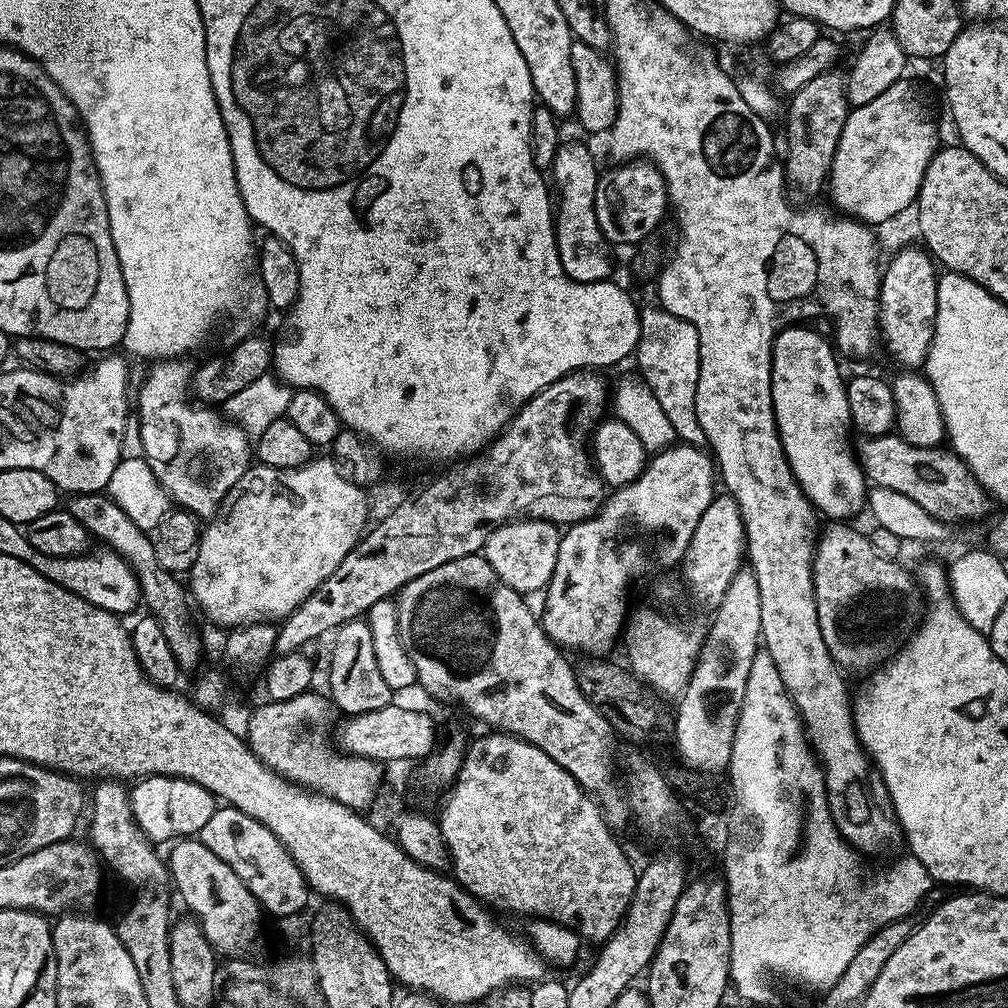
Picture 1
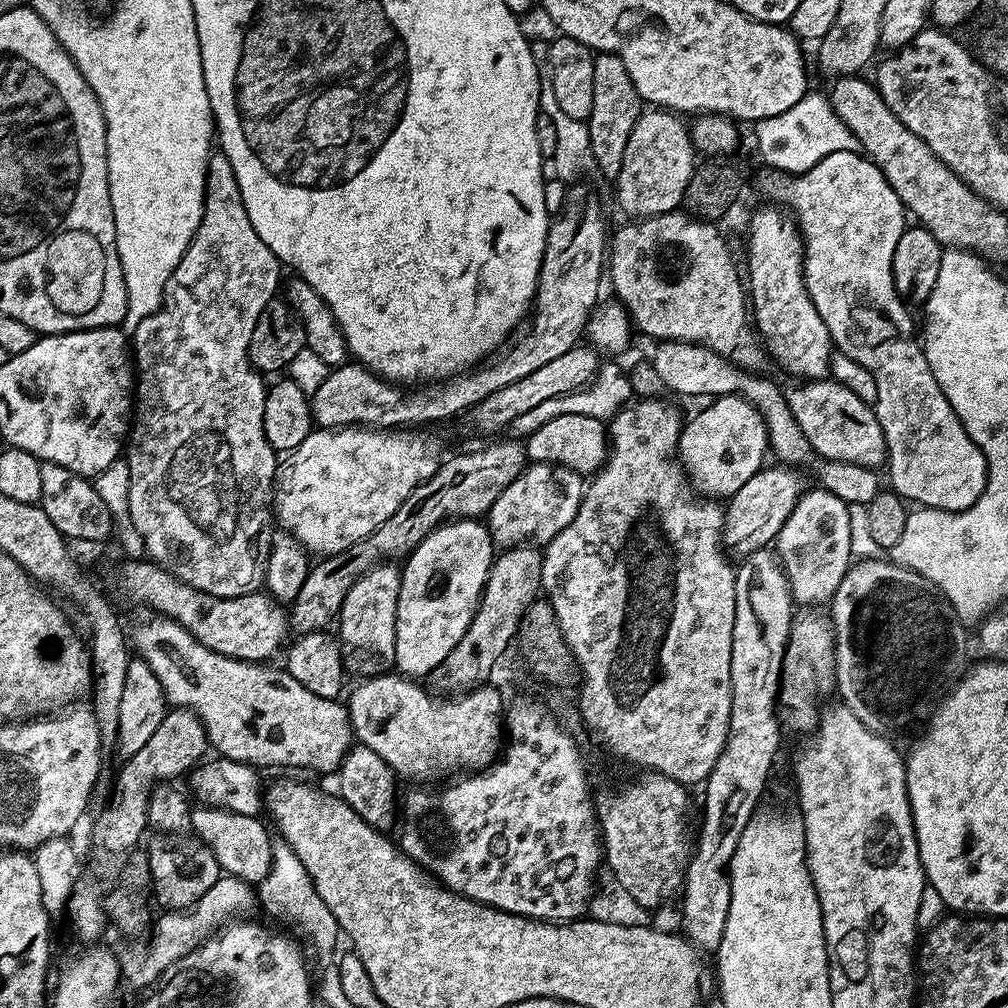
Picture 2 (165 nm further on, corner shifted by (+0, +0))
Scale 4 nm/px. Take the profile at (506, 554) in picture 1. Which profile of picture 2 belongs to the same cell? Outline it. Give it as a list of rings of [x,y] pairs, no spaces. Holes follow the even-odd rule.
[[[529,463],[520,477],[498,494],[486,514],[493,545],[501,549],[524,546],[529,542],[547,546],[554,537],[562,534],[562,530],[566,530],[566,526],[570,526],[570,522],[574,522],[584,500],[585,487],[585,477],[573,468],[561,464]]]

